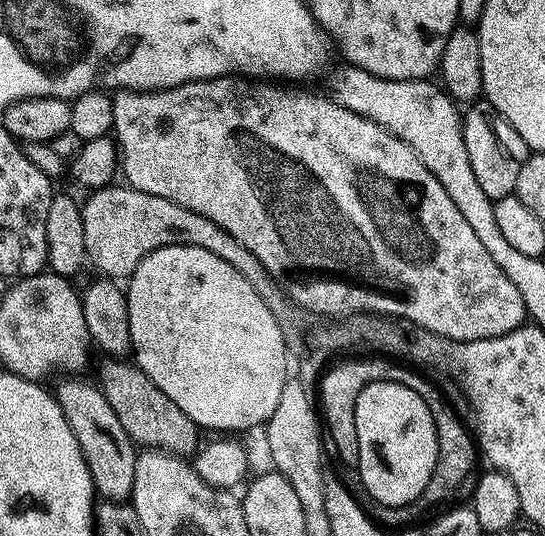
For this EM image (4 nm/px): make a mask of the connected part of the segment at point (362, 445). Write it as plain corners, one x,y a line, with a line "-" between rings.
375,381
359,393
355,401
355,433
359,453
357,454
356,474
361,474
365,491
382,507
398,507
414,503
427,489
429,472
437,464
437,434
435,421
429,415
427,401
415,393
413,387
399,385
395,381

